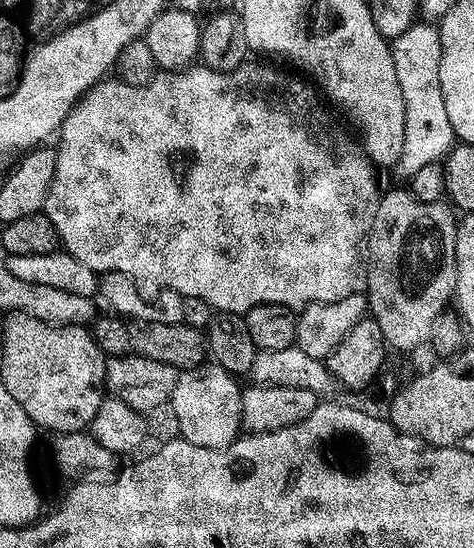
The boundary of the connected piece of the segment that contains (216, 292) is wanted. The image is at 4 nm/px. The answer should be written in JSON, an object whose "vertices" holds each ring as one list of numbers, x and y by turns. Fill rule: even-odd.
{"vertices":[[249,61,234,71,212,71,204,65,193,65,172,73,158,73,146,87,120,81,98,83,61,124,55,143,55,177,45,198,43,214,53,226,60,246,71,257,86,263,92,271,118,271,142,284,158,283,158,288,174,291,187,299,207,301,217,313,244,316,255,305,268,303,300,309,306,303,330,303,362,294,365,285,363,244,375,221,379,202,377,179,373,176,375,167,364,150,333,124,318,92,304,78,301,79,292,79,273,67]]}

